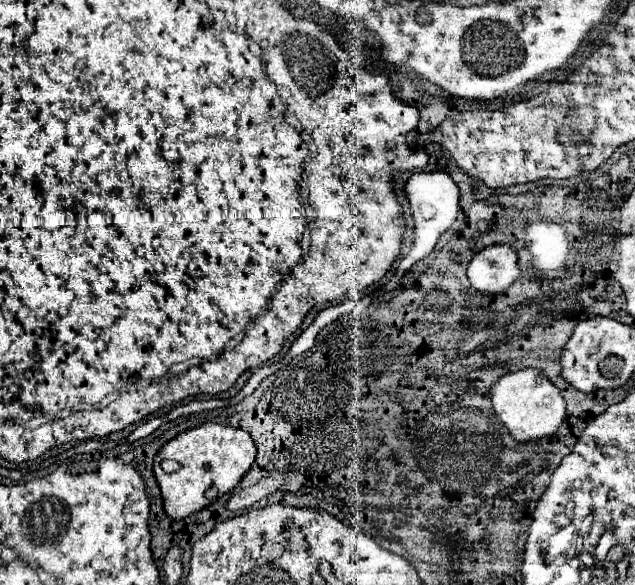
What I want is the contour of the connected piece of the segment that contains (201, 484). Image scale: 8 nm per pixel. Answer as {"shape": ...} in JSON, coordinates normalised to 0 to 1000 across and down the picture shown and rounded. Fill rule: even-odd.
{"shape":[[[324,721],[312,732],[302,732],[296,738],[280,742],[274,752],[268,752],[246,779],[243,786],[243,810],[249,821],[249,831],[255,838],[258,872],[271,889],[287,889],[331,862],[331,855],[321,848],[321,841],[331,831],[340,831],[346,844],[362,841],[381,814],[394,803],[397,790],[403,783],[403,762],[397,745],[387,735],[362,732],[337,721]],[[258,783],[274,783],[283,800],[271,810],[261,810],[252,800],[252,790]]]}

